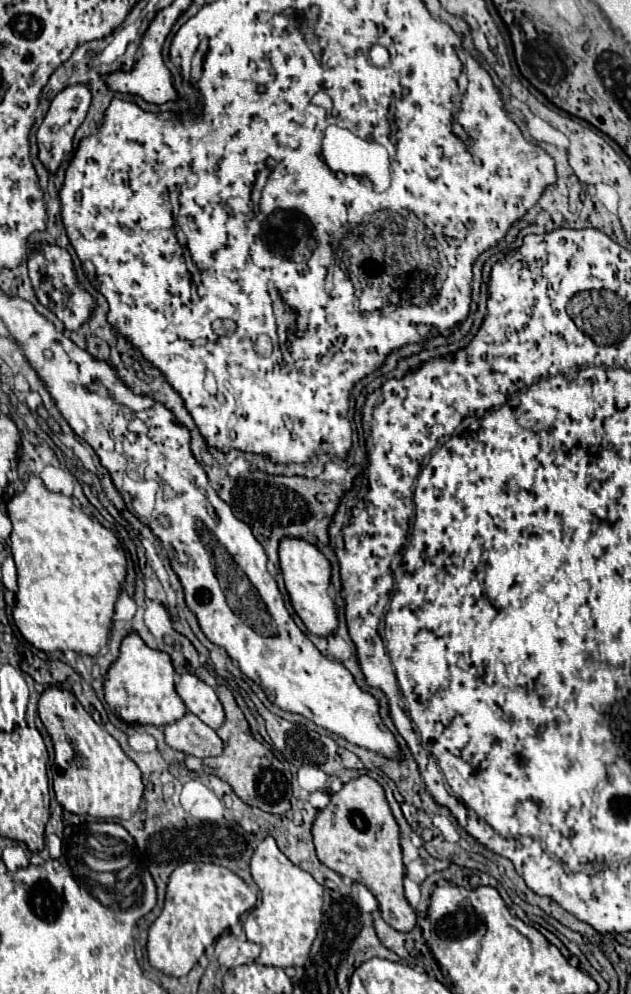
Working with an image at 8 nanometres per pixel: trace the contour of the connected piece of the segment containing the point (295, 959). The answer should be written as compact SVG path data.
M267 836L255 848L251 858L251 876L261 890L261 906L247 914L243 928L247 940L261 946L257 962L283 969L287 966L303 966L322 921L323 886L315 882L311 874L291 864L271 836Z

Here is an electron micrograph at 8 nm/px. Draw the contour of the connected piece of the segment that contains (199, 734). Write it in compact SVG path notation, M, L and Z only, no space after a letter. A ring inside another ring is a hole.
M187 712L181 720L167 724L163 732L165 742L183 754L205 758L205 756L219 756L223 750L223 742L217 736L217 732L207 724L203 724L191 712Z

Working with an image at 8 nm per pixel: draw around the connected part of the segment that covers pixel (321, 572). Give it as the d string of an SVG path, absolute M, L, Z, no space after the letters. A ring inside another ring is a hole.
M281 538L279 546L279 566L281 574L285 580L285 590L291 598L293 610L297 616L303 620L305 628L311 634L327 636L337 628L337 612L331 596L327 594L329 586L329 576L331 576L331 566L325 560L325 556L309 542L299 540L299 538Z

